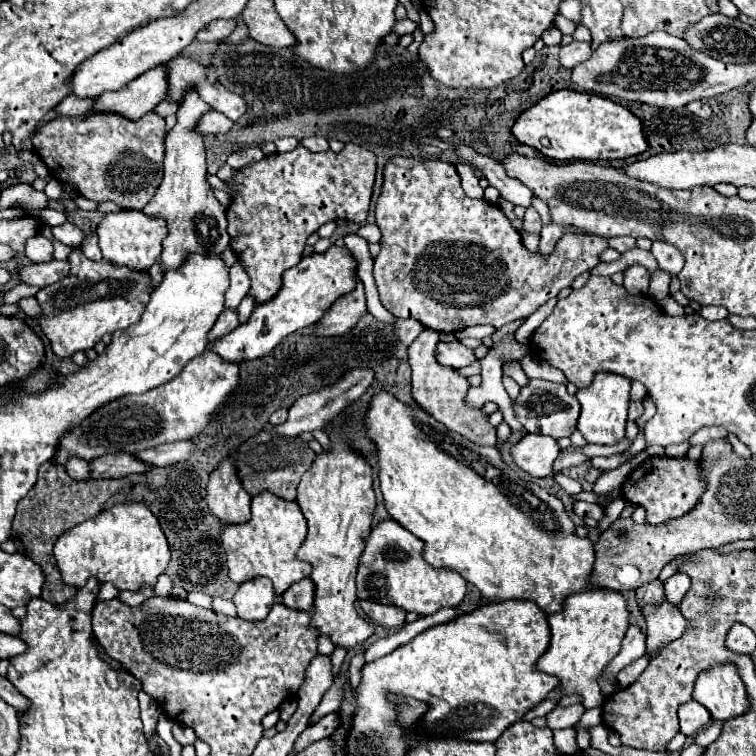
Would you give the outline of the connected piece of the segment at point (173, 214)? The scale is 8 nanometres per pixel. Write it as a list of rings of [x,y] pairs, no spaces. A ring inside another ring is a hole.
[[[192,87],[184,93],[178,107],[178,123],[166,135],[166,157],[164,157],[164,179],[156,189],[152,201],[142,209],[148,215],[162,217],[168,223],[168,237],[164,239],[162,267],[164,271],[174,269],[182,263],[184,253],[222,253],[230,245],[230,235],[226,231],[226,209],[214,197],[210,183],[206,181],[206,147],[204,135],[198,131],[198,121],[202,115],[210,113],[212,107],[202,101],[198,91]]]

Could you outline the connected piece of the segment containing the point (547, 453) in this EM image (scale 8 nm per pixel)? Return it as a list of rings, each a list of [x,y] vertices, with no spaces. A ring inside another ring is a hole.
[[[524,435],[514,447],[514,463],[526,471],[530,477],[548,477],[552,475],[552,463],[558,457],[560,447],[552,437],[544,435]]]

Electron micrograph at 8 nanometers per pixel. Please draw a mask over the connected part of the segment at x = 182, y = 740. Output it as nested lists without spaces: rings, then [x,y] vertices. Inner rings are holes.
[[[176,721],[173,722],[172,734],[177,742],[182,746],[193,745],[197,739],[193,729],[182,725]]]

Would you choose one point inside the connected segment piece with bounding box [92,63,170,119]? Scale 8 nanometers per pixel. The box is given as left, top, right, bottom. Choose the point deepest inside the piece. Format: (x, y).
(135, 100)

